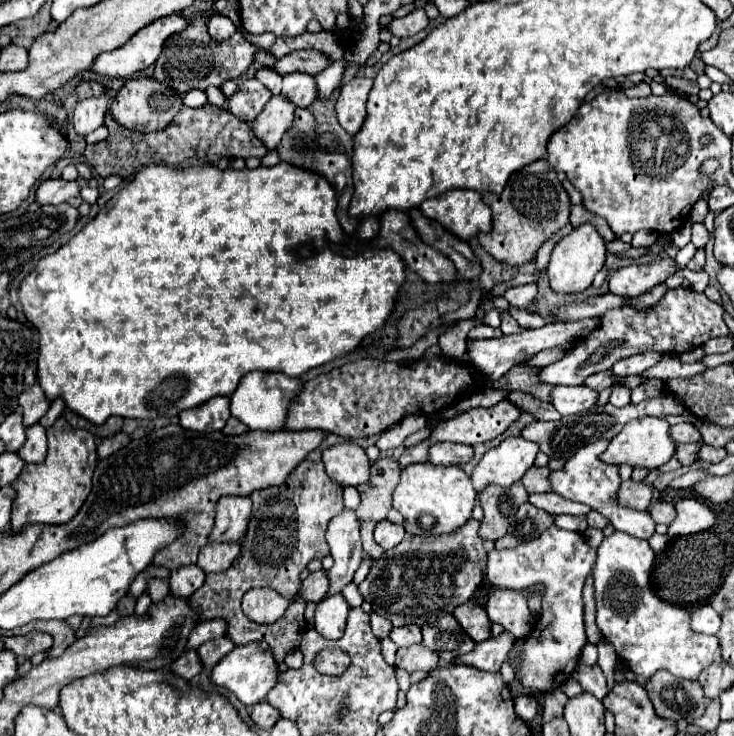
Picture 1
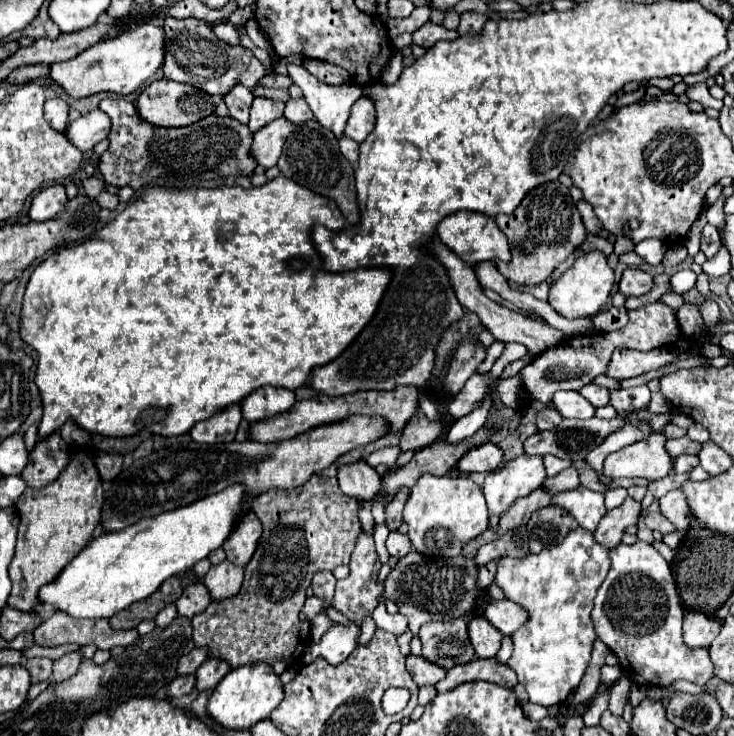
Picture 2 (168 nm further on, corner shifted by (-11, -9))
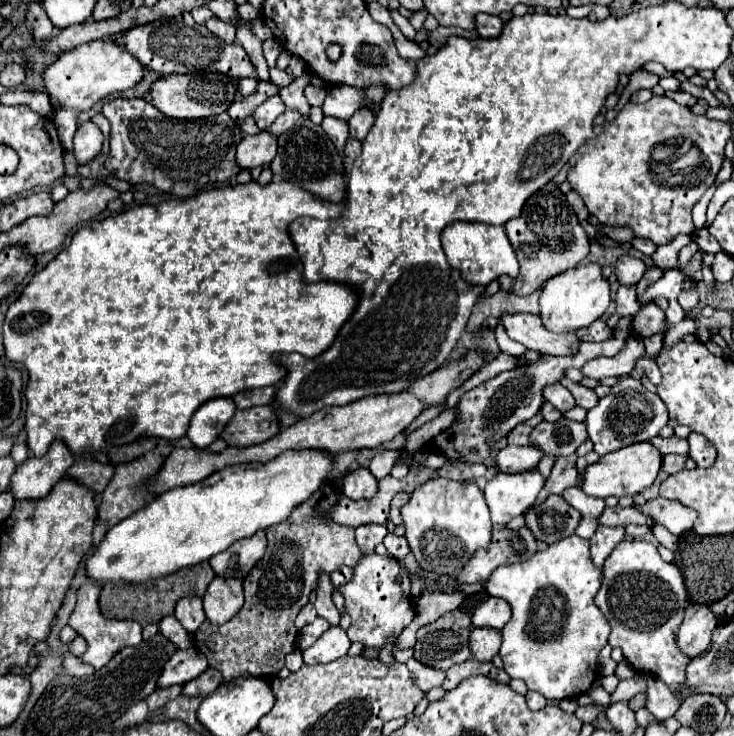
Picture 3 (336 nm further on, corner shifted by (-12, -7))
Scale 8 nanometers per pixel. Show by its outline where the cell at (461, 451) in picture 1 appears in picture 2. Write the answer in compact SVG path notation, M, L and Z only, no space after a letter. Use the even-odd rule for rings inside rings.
M491 442L469 450L459 462L457 468L461 474L471 472L493 472L503 464L503 450Z

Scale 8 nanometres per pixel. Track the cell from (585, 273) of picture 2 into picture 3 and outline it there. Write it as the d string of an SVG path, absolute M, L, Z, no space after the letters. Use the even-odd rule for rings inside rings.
M588 262L548 280L540 296L540 316L546 328L550 328L552 332L576 332L598 320L608 310L608 304L610 304L610 282L602 276L600 264Z

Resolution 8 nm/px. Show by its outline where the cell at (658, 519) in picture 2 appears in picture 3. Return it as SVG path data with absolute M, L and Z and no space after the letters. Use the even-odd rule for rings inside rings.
M616 506L616 508L606 508L604 514L600 516L600 524L604 526L628 526L628 524L642 524L642 526L652 526L654 520L640 512L638 508L622 508L622 506Z

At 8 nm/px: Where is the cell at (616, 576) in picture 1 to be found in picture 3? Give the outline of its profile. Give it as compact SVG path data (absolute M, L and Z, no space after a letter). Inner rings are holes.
M644 540L620 542L604 562L604 582L594 602L612 628L608 644L620 648L636 672L656 676L668 686L686 682L686 666L692 658L676 644L682 612L688 606L684 578L674 564L660 558L654 544Z

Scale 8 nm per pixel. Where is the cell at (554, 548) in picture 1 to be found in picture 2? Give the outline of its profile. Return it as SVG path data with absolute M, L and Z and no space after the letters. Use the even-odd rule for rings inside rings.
M577 528L561 544L551 546L539 554L527 554L525 558L501 558L497 562L495 584L505 592L507 600L525 606L529 614L527 622L519 630L515 630L515 634L511 634L513 654L507 664L517 674L517 680L527 688L529 700L535 704L541 706L563 704L571 696L571 692L575 692L587 670L593 642L597 638L591 622L593 598L609 572L607 552L609 552L607 548L593 540L591 532Z

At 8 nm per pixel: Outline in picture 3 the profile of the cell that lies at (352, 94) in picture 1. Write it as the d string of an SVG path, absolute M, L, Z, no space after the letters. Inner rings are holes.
M362 108L358 110L350 120L348 120L348 126L350 126L350 136L356 138L356 140L364 140L366 134L370 132L370 128L374 126L374 112Z

